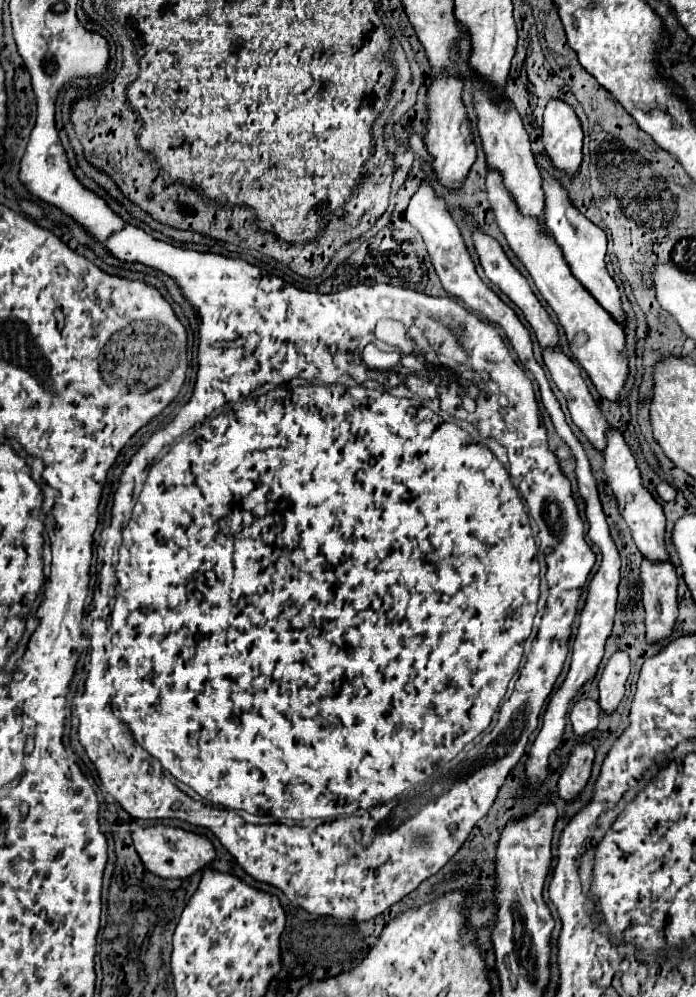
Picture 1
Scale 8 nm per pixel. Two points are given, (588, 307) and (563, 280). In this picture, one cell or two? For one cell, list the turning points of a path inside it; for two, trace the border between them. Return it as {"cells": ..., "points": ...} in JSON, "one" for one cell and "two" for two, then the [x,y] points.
{"cells":"one","points":[[576,303]]}

